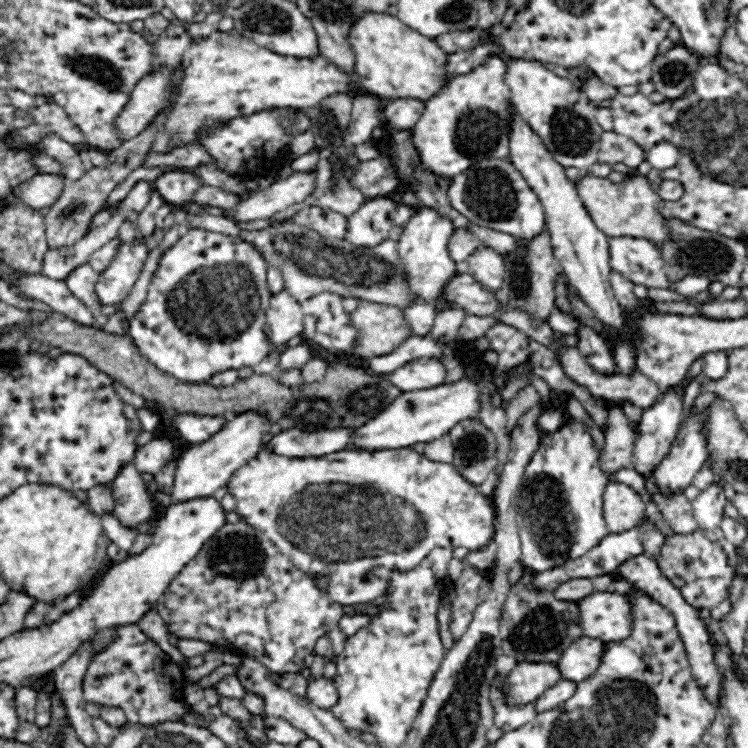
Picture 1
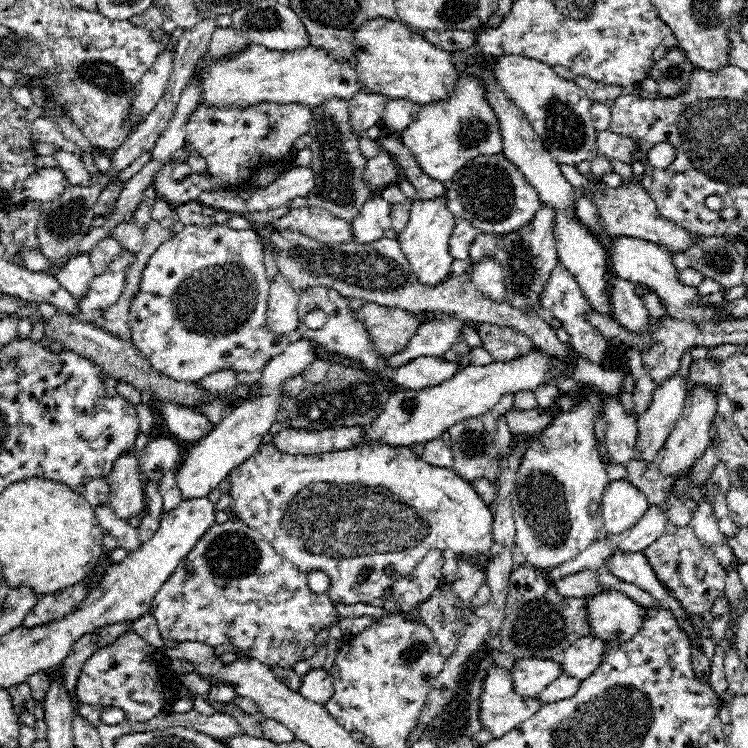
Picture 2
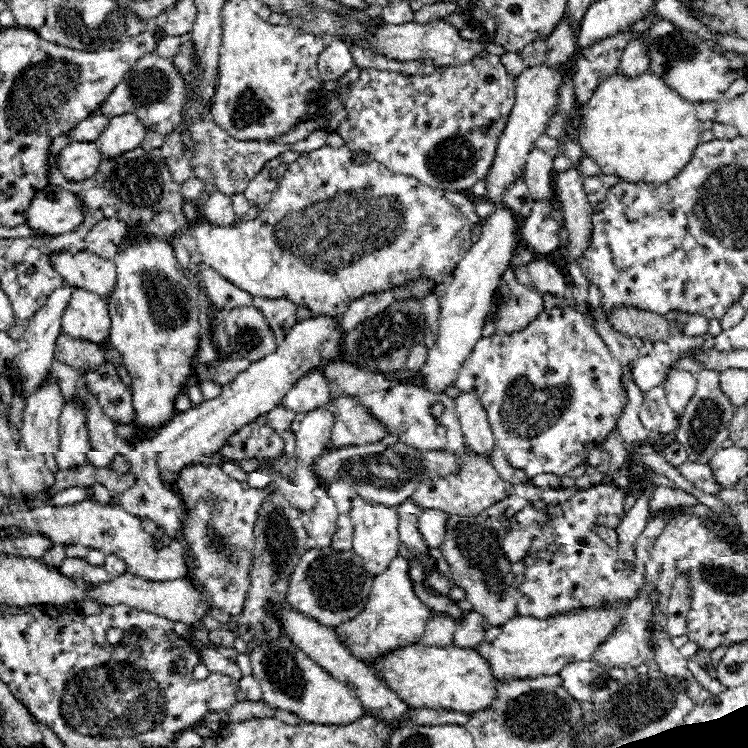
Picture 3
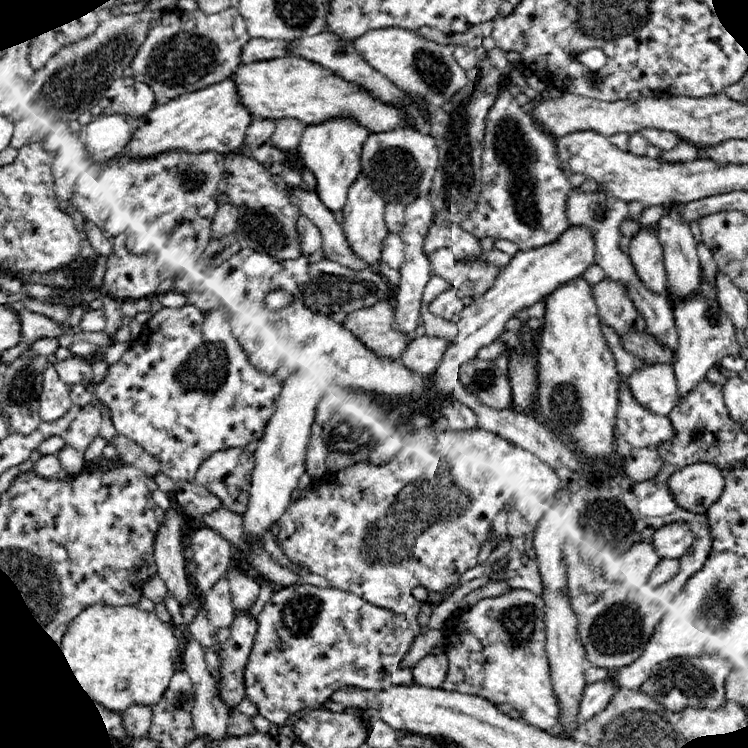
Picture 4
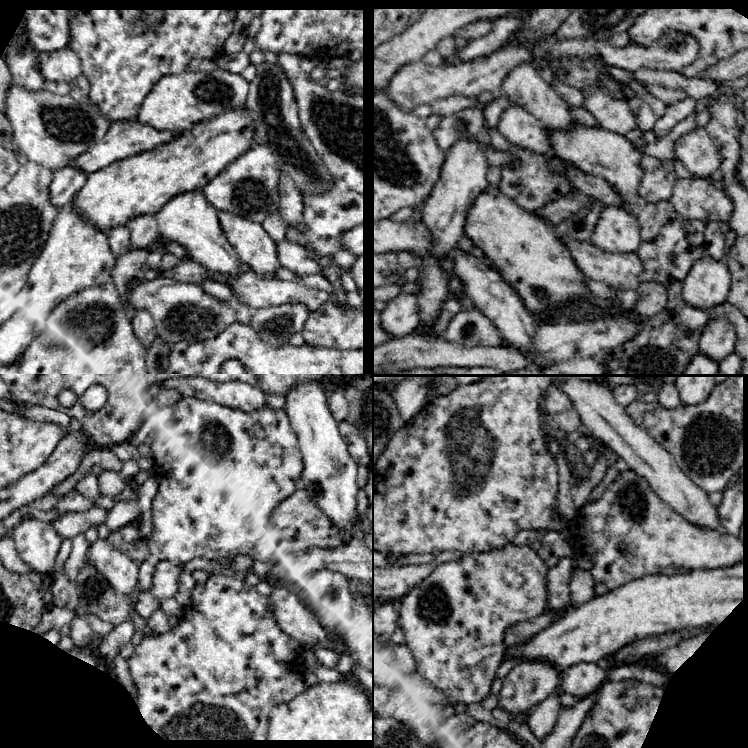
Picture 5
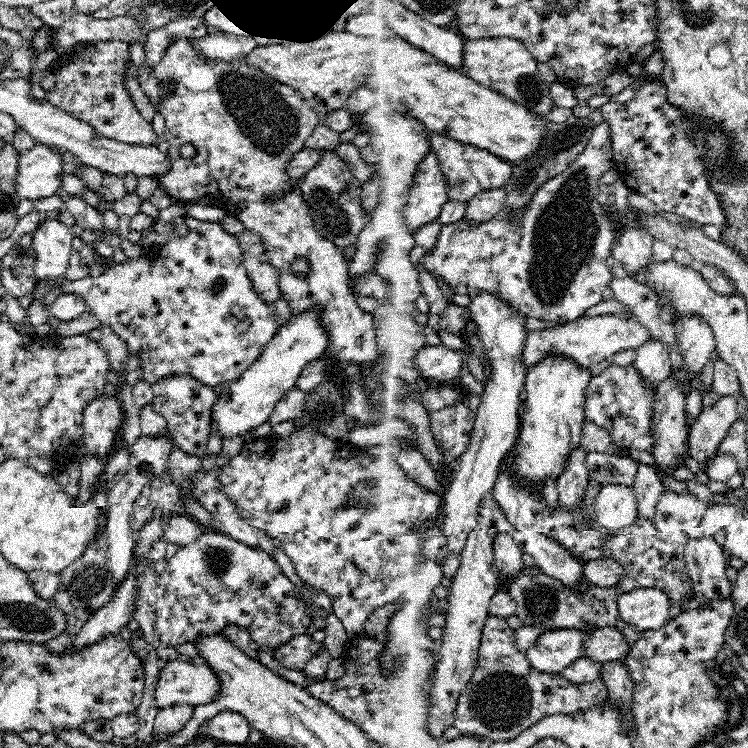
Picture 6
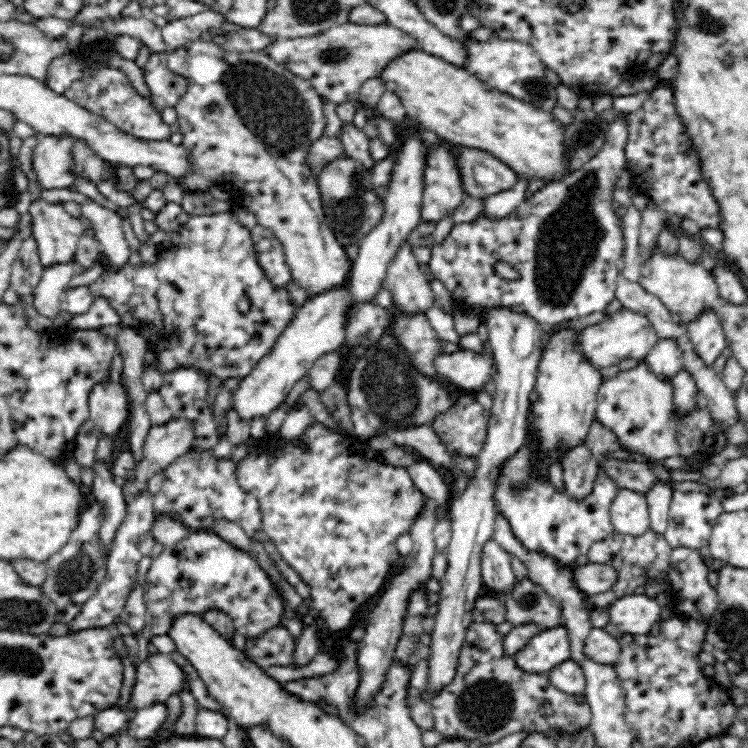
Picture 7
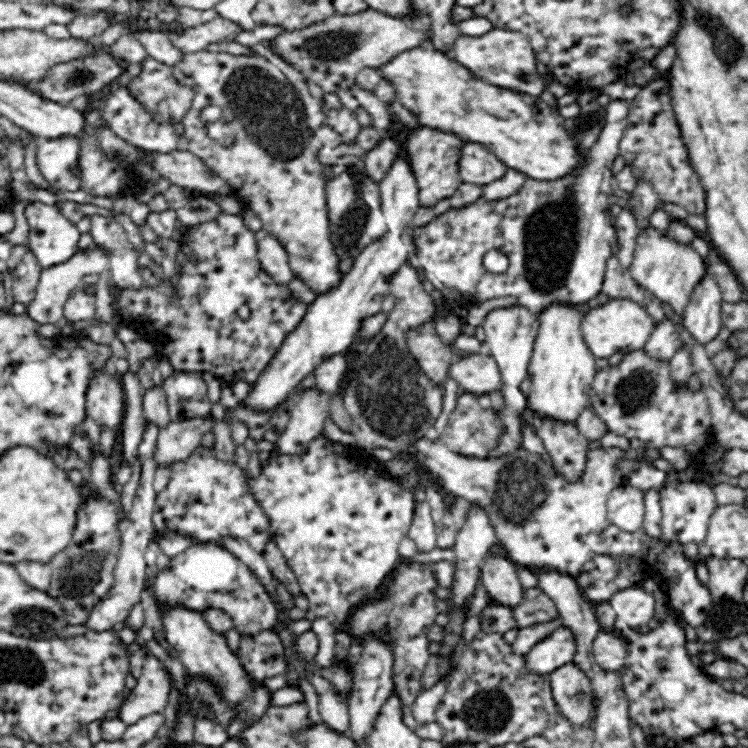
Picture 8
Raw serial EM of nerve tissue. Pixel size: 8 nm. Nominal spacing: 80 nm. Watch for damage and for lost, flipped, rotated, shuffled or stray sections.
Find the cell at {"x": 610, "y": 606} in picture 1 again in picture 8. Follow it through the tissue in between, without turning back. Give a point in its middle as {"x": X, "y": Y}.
{"x": 631, "y": 608}

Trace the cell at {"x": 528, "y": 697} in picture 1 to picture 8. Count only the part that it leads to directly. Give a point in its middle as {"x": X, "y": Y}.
{"x": 558, "y": 649}

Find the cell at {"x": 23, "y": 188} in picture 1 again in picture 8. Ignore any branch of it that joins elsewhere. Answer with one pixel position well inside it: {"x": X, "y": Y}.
{"x": 59, "y": 159}

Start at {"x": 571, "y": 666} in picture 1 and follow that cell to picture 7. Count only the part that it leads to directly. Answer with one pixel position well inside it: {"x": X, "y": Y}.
{"x": 601, "y": 647}

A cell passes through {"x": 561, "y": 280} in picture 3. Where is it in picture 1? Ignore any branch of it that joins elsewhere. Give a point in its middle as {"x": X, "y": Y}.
{"x": 197, "y": 429}

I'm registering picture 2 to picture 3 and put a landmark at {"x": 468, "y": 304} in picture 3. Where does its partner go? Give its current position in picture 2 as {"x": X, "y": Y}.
{"x": 252, "y": 409}

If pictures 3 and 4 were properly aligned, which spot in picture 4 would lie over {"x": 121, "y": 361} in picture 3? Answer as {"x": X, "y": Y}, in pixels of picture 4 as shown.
{"x": 612, "y": 345}

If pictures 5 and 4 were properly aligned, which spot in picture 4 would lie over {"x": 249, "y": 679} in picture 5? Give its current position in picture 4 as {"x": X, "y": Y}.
{"x": 89, "y": 561}

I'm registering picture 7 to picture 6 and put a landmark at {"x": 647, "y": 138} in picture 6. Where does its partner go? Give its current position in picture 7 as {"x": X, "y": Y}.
{"x": 660, "y": 144}

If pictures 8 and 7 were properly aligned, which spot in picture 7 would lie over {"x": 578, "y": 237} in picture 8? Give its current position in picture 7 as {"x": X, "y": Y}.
{"x": 582, "y": 244}

